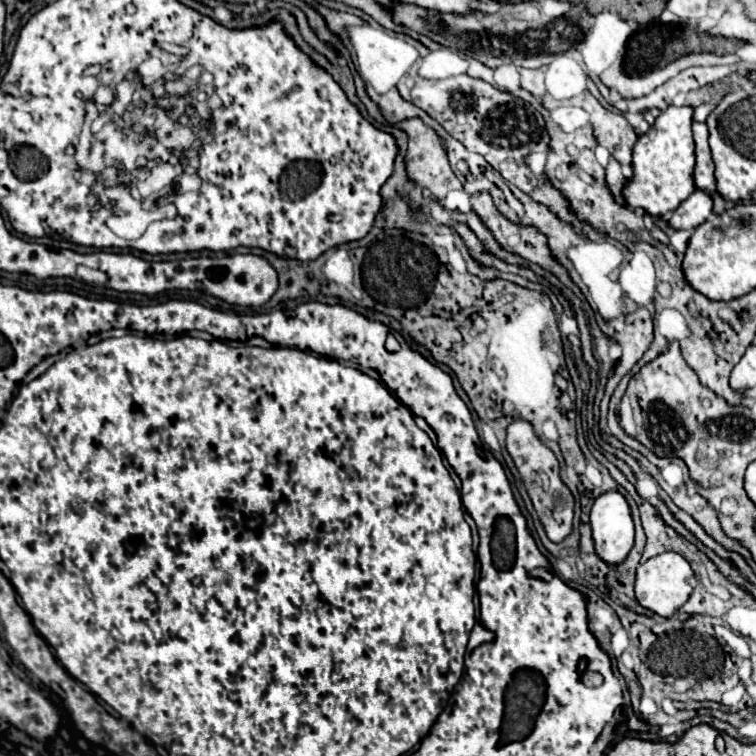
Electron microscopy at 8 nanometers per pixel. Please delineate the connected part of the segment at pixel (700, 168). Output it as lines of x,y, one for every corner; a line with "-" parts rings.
693,123
693,141
695,141
695,171
693,179
697,189
715,191
715,165
711,159
711,149
707,143
707,125

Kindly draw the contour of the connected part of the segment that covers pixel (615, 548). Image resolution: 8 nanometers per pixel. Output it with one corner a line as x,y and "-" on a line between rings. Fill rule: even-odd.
617,491
595,499
591,507
591,531
595,553
607,565
625,561
633,547
633,519
629,505

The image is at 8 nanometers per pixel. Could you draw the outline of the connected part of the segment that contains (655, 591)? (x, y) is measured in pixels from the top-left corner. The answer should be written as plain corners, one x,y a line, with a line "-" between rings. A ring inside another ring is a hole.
661,553
657,557
651,557
649,561
641,563
637,567
637,579
635,579
635,599
641,607
649,609
655,615
671,617
673,611
679,611
687,597
691,595
695,587
695,575
689,567
689,563
679,553

